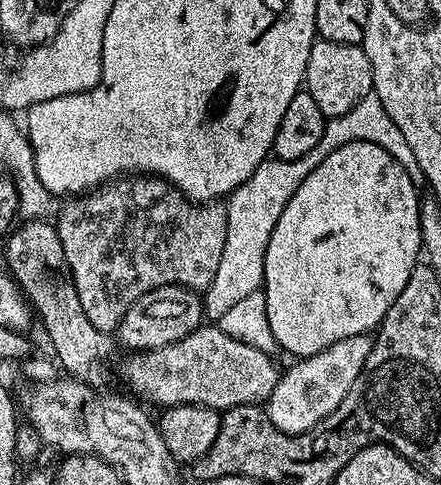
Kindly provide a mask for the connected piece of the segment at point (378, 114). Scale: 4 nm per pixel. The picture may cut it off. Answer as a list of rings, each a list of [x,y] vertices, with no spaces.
[[[372,92],[366,94],[349,112],[336,118],[328,118],[323,123],[323,135],[317,144],[305,156],[297,160],[281,160],[274,156],[267,157],[263,163],[245,180],[245,184],[238,186],[226,199],[227,231],[225,232],[225,252],[221,252],[221,264],[217,264],[217,276],[213,276],[213,284],[208,286],[202,295],[203,309],[206,317],[211,320],[221,320],[233,304],[243,300],[253,291],[263,285],[265,272],[265,248],[269,248],[269,236],[273,236],[273,228],[277,228],[277,220],[281,220],[281,212],[285,212],[285,204],[301,188],[301,180],[329,156],[329,152],[337,152],[345,144],[354,142],[368,142],[377,144],[377,148],[385,148],[405,172],[415,176],[419,174],[417,156],[409,148],[401,128],[393,124],[389,112],[385,112],[385,104]]]

